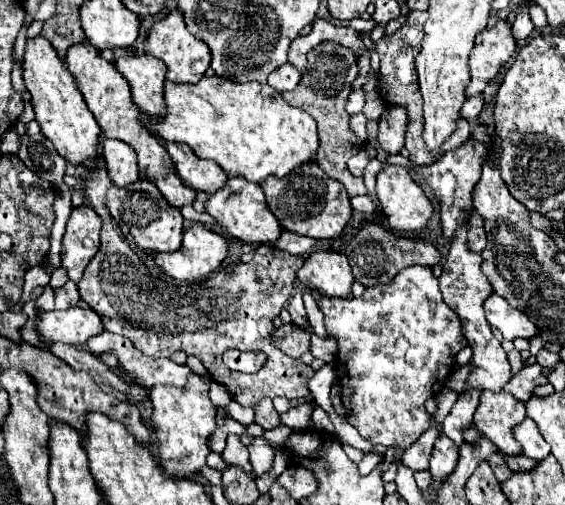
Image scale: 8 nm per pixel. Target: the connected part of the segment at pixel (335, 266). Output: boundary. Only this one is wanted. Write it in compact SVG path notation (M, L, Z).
M313 252L297 270L297 280L323 296L347 298L351 294L353 274L345 254Z

